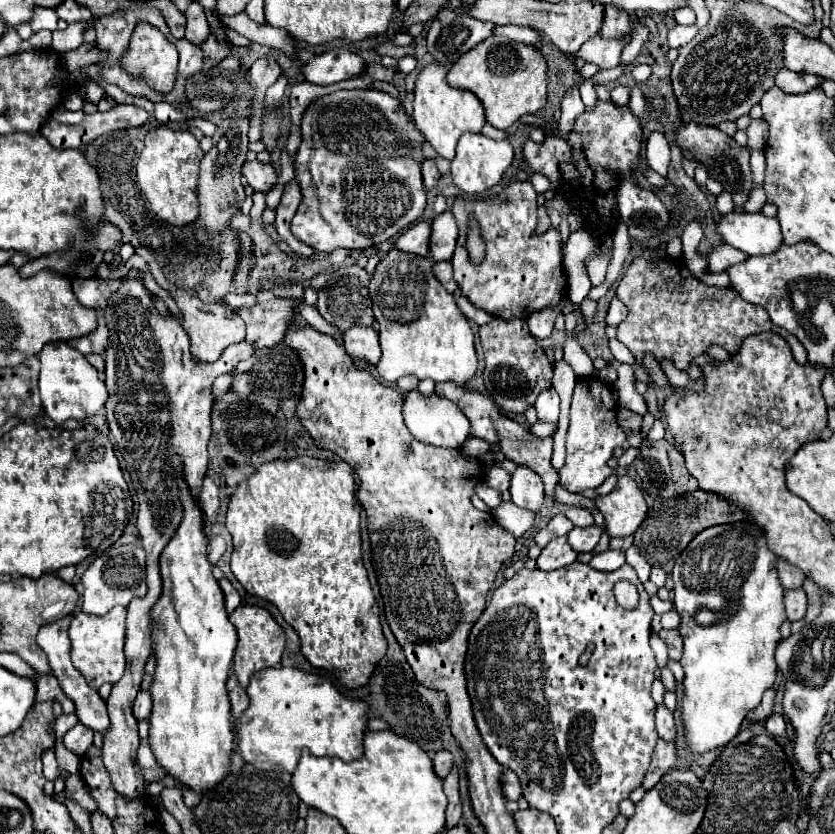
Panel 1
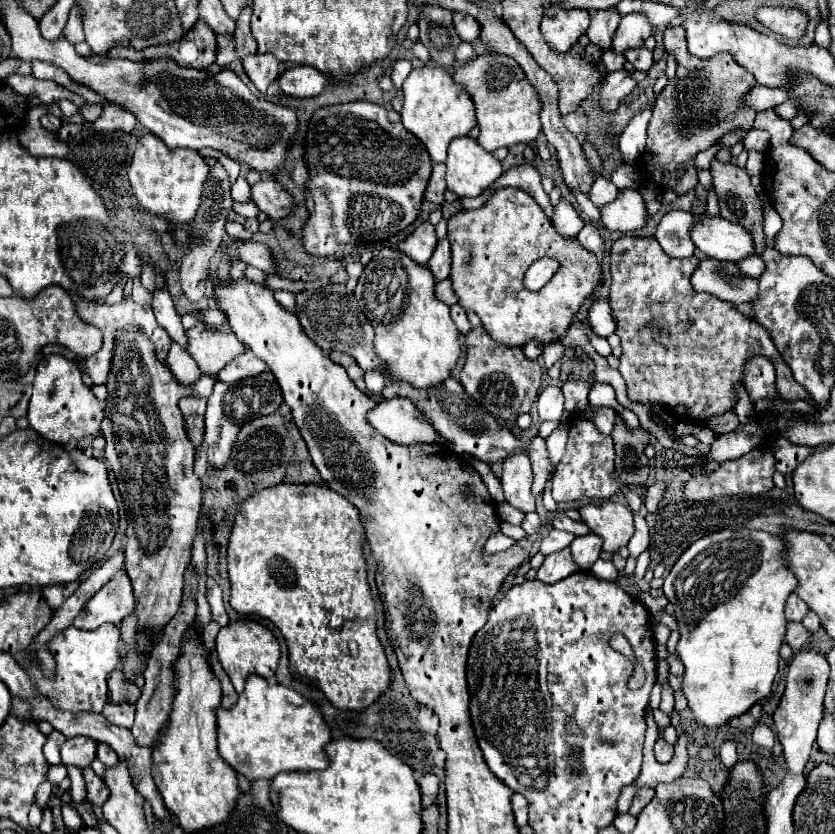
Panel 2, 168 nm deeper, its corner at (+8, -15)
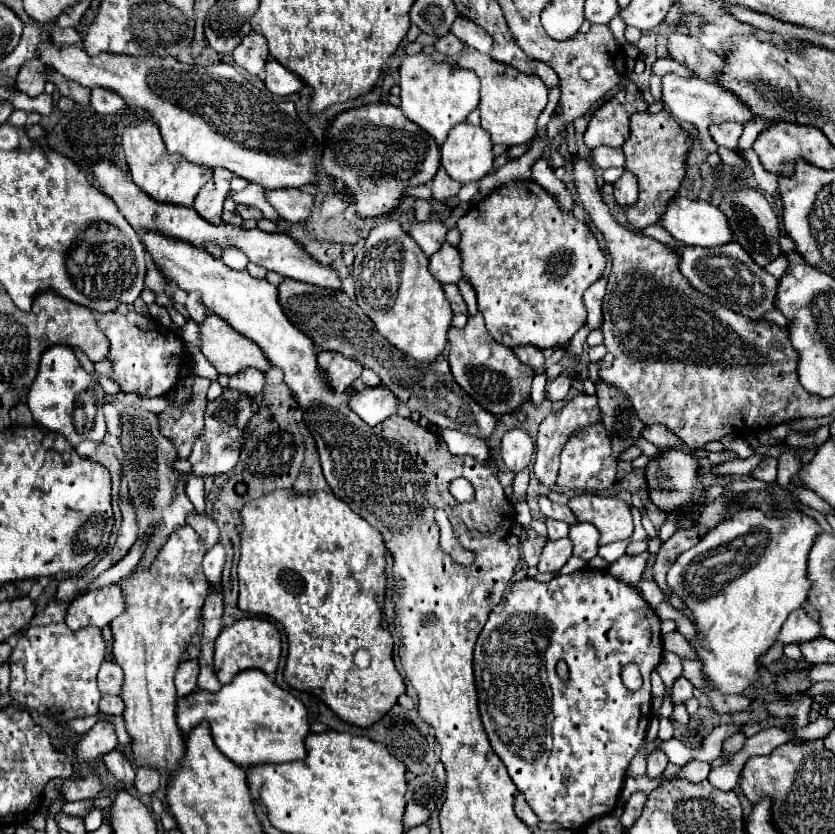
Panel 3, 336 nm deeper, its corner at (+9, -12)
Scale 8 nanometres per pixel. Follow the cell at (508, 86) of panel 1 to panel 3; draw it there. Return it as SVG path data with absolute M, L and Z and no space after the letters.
M467 51L459 57L459 67L475 71L481 79L481 127L489 131L493 143L507 147L529 143L537 133L537 119L547 105L547 87L537 75L527 75L511 65L501 65L491 55Z

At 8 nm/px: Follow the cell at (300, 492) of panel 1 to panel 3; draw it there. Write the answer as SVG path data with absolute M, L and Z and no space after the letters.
M281 489L281 491L273 491L265 497L259 497L257 501L249 501L245 503L243 511L243 531L241 531L241 559L239 559L239 609L241 611L251 611L251 613L259 613L259 615L267 615L275 621L279 621L289 637L289 657L287 657L287 665L285 665L285 681L297 689L297 691L311 691L313 695L317 695L339 719L357 725L357 727L371 727L375 725L379 719L385 717L385 713L389 713L399 695L405 693L405 683L403 677L399 675L395 663L393 663L393 639L391 633L387 629L387 625L383 623L383 599L385 599L385 589L387 589L387 577L385 577L385 553L387 547L383 543L381 533L371 527L363 517L359 517L357 513L353 513L349 509L347 503L343 503L341 499L337 499L333 493L325 493L325 491L317 491L317 493L309 493L309 495L301 495L289 489Z

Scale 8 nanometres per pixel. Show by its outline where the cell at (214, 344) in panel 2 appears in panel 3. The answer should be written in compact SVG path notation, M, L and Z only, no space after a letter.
M215 313L208 314L201 329L201 353L205 359L225 375L235 375L247 367L267 373L269 359L249 337L237 333L227 321Z

